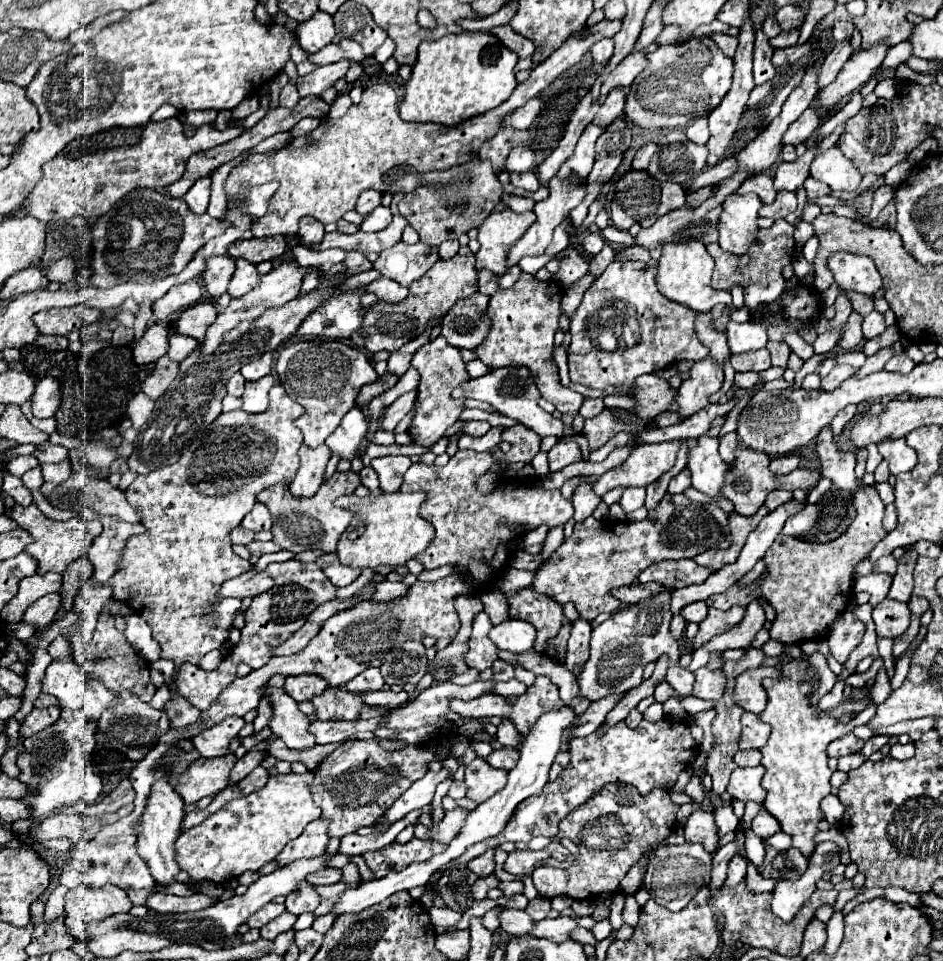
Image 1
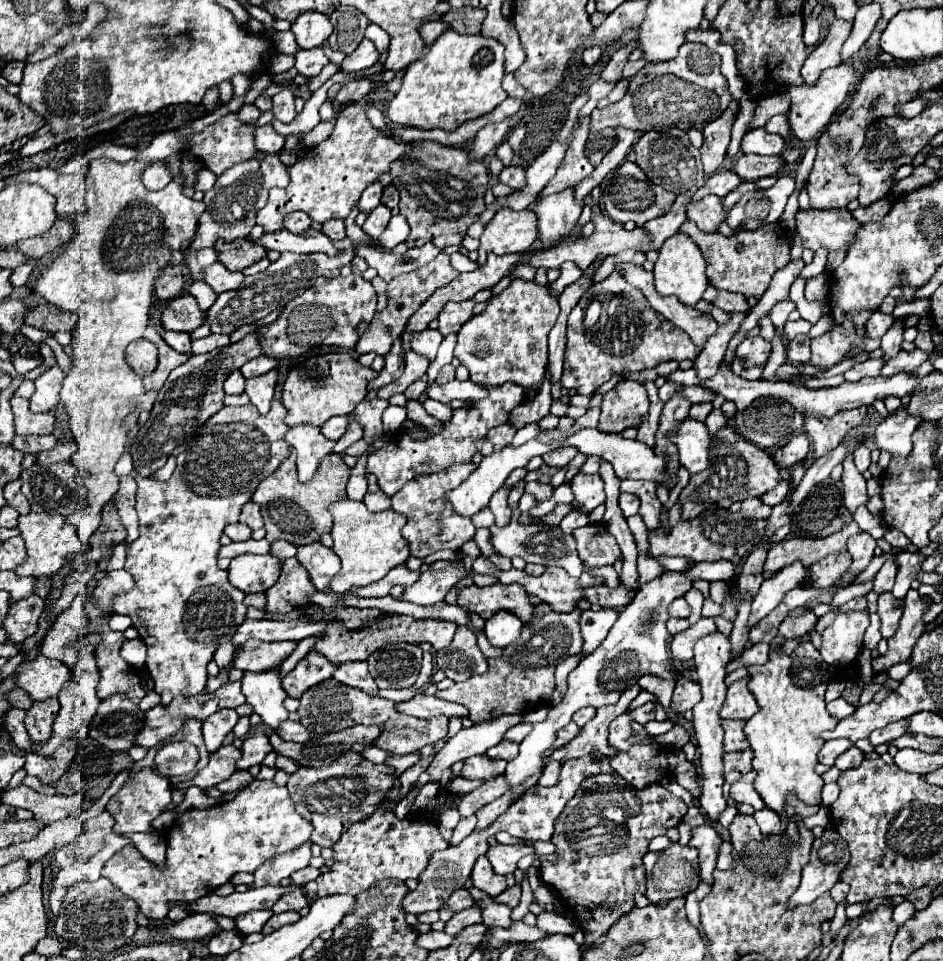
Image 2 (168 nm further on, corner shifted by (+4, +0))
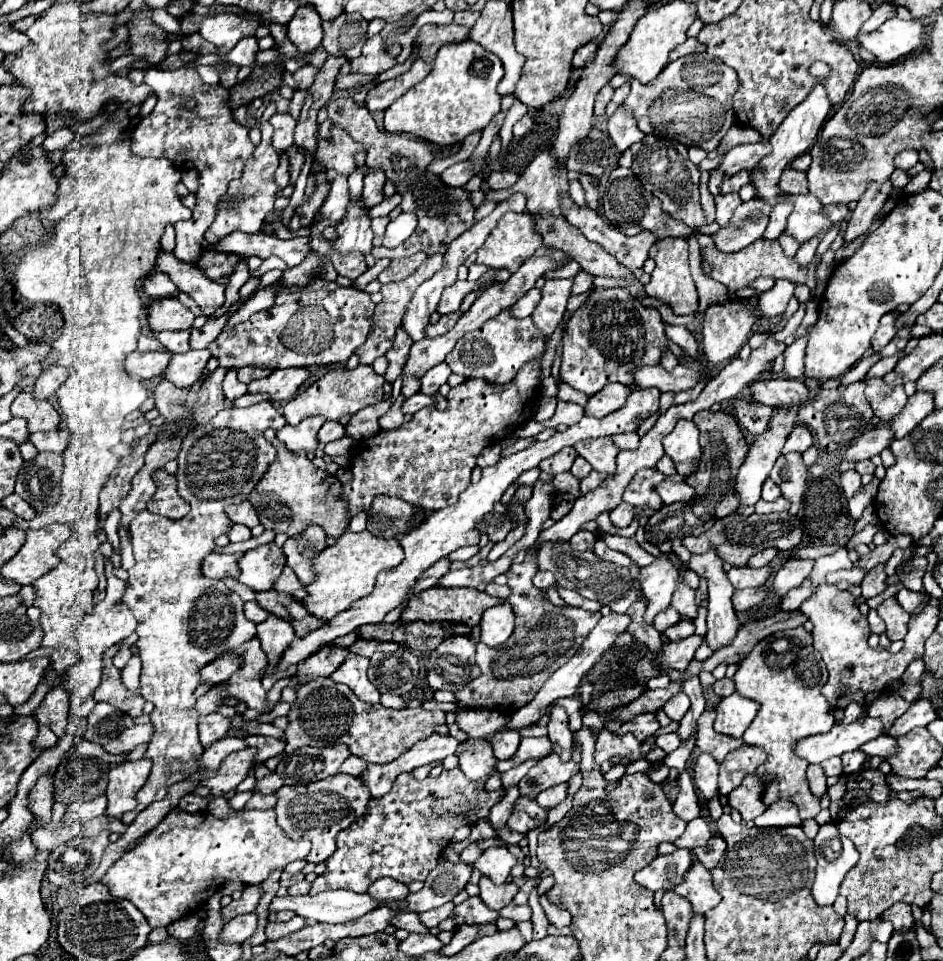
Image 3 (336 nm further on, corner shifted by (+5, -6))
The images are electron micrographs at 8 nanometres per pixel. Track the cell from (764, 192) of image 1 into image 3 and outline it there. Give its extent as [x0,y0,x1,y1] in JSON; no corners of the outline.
[715,192,741,226]

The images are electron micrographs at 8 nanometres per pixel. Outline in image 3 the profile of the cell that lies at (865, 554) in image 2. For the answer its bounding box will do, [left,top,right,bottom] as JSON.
[847,524,879,550]

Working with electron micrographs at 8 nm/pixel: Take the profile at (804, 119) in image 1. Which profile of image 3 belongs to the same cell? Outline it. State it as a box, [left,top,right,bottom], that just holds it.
[717,142,771,176]

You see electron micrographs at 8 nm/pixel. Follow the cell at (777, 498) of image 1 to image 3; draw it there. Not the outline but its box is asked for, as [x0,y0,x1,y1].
[761,478,781,500]

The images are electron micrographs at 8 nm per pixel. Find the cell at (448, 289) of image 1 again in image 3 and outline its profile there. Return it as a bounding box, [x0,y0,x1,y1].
[357,254,443,364]

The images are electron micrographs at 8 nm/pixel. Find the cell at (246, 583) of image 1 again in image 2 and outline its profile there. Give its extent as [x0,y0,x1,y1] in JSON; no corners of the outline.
[228,554,282,594]

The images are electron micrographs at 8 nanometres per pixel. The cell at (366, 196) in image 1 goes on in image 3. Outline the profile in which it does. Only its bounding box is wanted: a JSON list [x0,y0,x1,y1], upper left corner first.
[363,168,385,206]

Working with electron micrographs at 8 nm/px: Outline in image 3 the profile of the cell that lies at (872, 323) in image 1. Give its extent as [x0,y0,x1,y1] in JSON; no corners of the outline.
[871,312,901,352]

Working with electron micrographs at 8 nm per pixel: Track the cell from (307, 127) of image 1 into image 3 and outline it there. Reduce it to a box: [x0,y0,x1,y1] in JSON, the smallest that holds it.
[275,156,289,188]

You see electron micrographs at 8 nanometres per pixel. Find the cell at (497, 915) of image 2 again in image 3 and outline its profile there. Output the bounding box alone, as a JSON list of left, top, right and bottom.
[451,896,499,926]

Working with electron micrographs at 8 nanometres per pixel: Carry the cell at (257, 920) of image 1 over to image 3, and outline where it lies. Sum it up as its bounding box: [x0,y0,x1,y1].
[219,914,257,944]

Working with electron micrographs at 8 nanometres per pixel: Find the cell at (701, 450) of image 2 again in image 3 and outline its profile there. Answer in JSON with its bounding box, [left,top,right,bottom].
[663,420,701,462]

